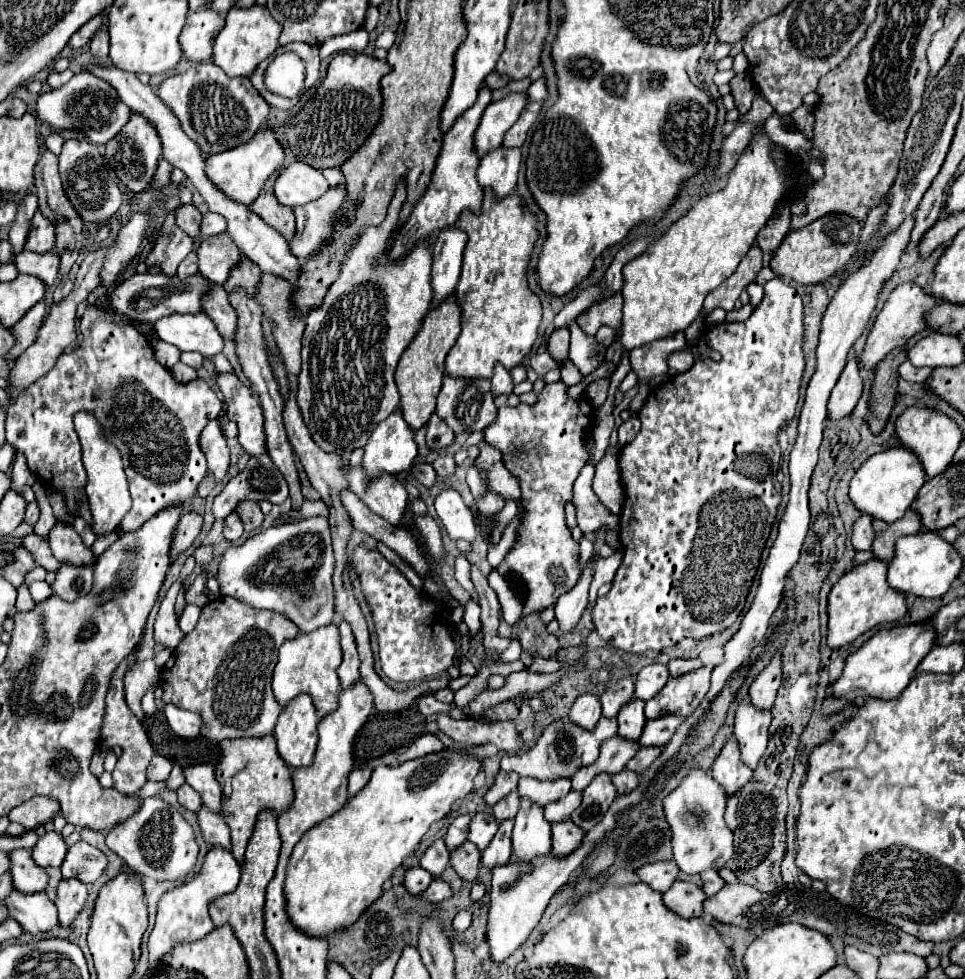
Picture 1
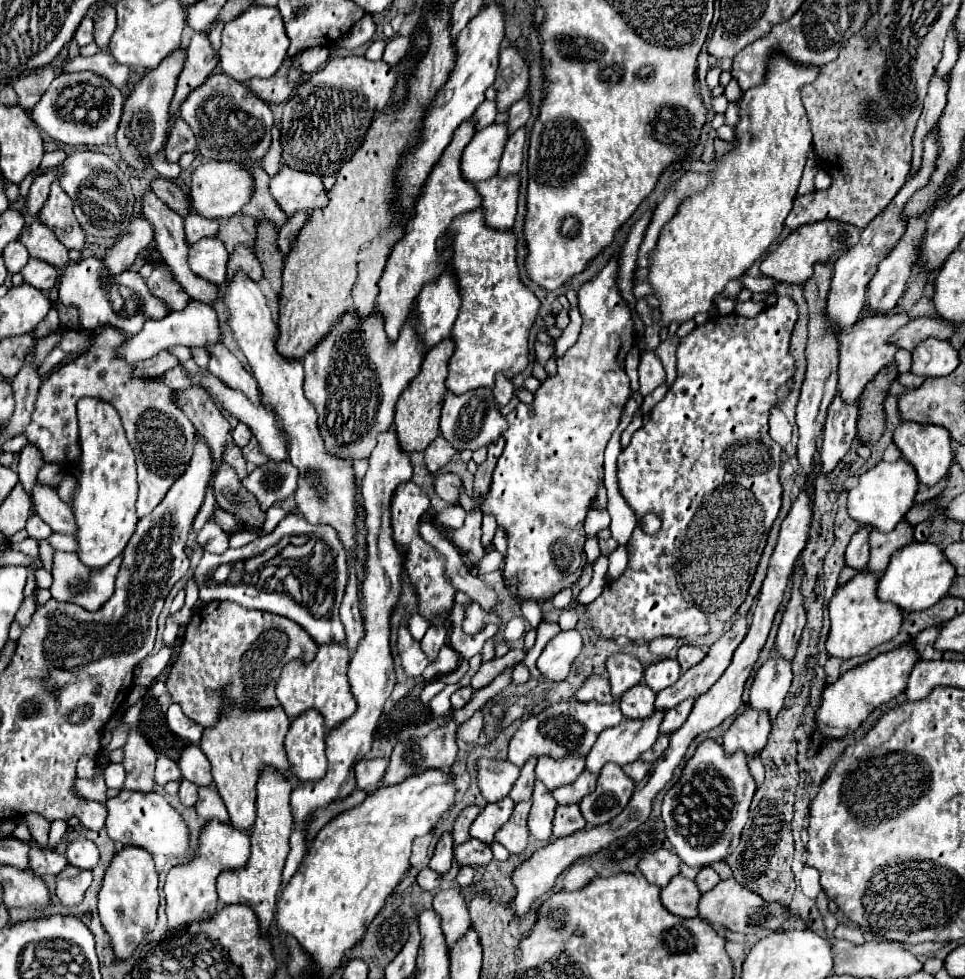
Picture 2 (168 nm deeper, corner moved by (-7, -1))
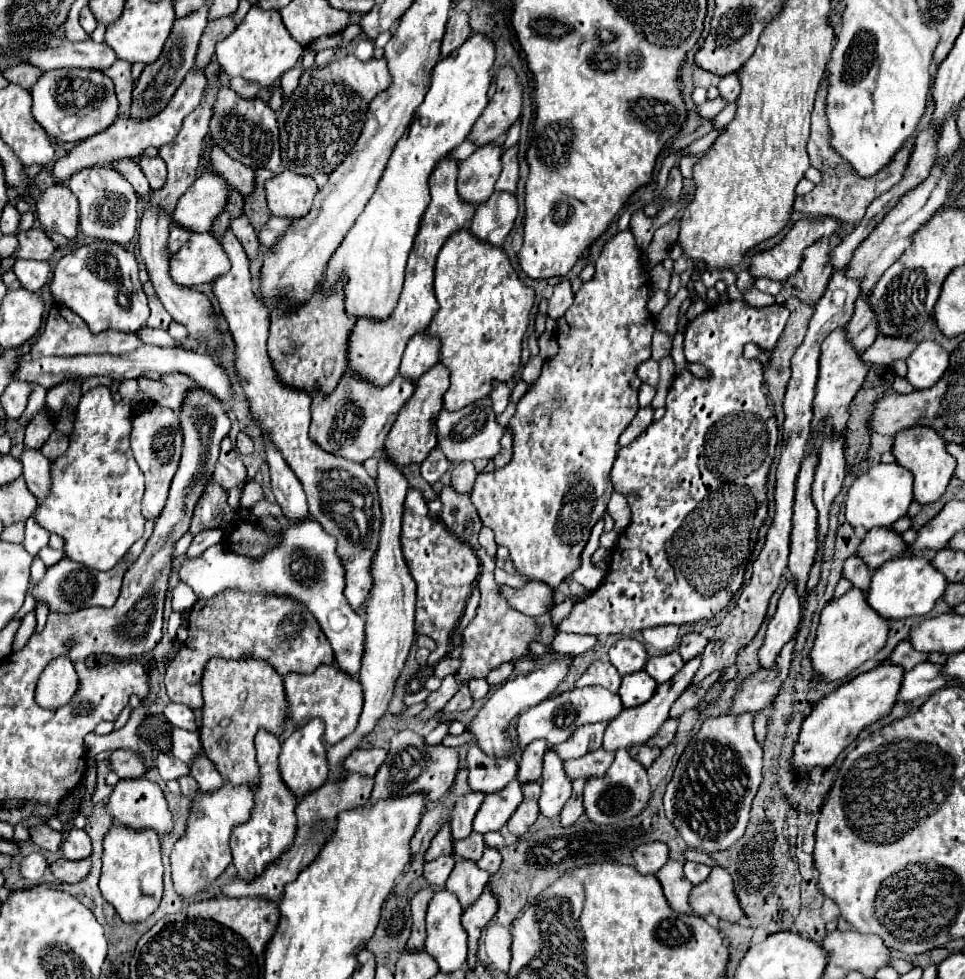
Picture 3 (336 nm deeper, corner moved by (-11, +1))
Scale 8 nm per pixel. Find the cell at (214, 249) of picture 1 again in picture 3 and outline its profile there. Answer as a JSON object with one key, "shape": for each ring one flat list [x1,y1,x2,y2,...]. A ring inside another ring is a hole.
{"shape":[[193,233,169,263,171,279,185,287,213,283,225,271,229,271,229,259,213,233]]}

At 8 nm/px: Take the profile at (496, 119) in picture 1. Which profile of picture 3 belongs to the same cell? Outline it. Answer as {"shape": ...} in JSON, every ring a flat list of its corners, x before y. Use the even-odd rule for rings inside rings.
{"shape":[[483,145,475,149,467,161,459,163,457,193,465,203,477,207,477,203,487,201,493,195,493,187,501,171,499,151,501,147]]}

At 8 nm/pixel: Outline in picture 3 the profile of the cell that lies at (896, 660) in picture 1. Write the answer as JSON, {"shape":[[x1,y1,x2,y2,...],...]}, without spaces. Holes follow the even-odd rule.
{"shape":[[881,663,879,667,861,673,853,681,837,687,817,705,813,705,809,717,801,725,799,737,793,747,793,755,791,755,793,773,797,777,803,777,809,775,811,769,815,767,823,767,823,769,831,767,839,757,839,753,847,745,851,745,865,727,889,715,893,703,897,701,901,679,903,679,903,671,899,667,891,663]]}

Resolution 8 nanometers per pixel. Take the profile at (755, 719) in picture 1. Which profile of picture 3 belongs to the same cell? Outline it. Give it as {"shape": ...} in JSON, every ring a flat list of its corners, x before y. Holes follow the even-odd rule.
{"shape":[[789,577,789,583,785,587,785,591,779,597,779,605,777,605,777,613,773,615,773,619,767,625,767,635,765,641,759,649,759,663,765,669,771,669,775,665,775,659,781,651,781,647,791,641,797,623,799,623,799,613,801,613,801,603,799,603,799,593,797,593,797,585,795,581]]}

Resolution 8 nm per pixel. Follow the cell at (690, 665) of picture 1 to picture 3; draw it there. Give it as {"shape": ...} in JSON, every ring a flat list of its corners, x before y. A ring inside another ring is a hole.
{"shape":[[687,633,681,637,681,645,679,645,679,655,689,661,693,657,697,657,699,653,703,653,703,649,707,647,709,639,705,639,701,633]]}

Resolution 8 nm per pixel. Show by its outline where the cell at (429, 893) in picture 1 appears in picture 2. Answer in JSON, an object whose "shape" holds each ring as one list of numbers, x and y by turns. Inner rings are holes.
{"shape":[[461,867,459,873,457,873,457,877,455,877,455,881,457,881,457,885,459,885,461,889,465,889,465,887,471,885,473,875,475,875,475,869,473,869,473,867]]}

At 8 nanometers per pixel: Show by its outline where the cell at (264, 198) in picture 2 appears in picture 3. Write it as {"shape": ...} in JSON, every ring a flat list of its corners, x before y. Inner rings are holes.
{"shape":[[215,147,211,149,211,163,215,167,215,171,227,179,231,185,237,187,239,193,247,195,253,191,253,177,255,177,255,171,251,167,245,167,243,163,231,159,221,147]]}

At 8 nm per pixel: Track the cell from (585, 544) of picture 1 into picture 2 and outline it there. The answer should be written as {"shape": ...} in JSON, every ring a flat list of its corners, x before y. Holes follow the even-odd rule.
{"shape":[[575,609,563,611,559,617,559,625,561,625,561,629,573,629,577,625,577,611]]}

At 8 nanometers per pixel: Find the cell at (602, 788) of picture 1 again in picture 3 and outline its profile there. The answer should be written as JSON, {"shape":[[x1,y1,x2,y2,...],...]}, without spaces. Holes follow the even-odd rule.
{"shape":[[617,751,613,765,607,769,607,773,599,779,589,779,585,783,585,815,599,825,611,825,619,823,631,817,637,817,641,811,647,809,651,799,651,785,647,779,645,767,629,755,629,751]]}

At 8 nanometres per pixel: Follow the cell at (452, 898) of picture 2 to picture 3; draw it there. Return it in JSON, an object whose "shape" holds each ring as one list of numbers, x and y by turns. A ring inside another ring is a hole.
{"shape":[[461,859,459,863,455,863,449,875,447,889,453,891,459,897,463,909,467,909,483,893,487,881,489,881,487,871,475,867,475,861,471,859]]}

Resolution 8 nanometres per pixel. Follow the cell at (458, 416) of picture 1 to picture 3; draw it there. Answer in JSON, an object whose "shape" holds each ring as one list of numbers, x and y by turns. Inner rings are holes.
{"shape":[[483,397,483,399,463,407,461,411,443,409,437,417,437,445,451,463,493,459,501,451,499,439,503,437,503,433,505,433,505,427,497,425,489,397]]}

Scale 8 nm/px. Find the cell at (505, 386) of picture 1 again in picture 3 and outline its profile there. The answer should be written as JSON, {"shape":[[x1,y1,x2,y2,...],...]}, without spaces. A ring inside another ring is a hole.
{"shape":[[493,383,493,391,489,393,491,401,493,401,493,411,495,415,501,415,509,403,509,395,511,395,511,389,507,387,507,383]]}

